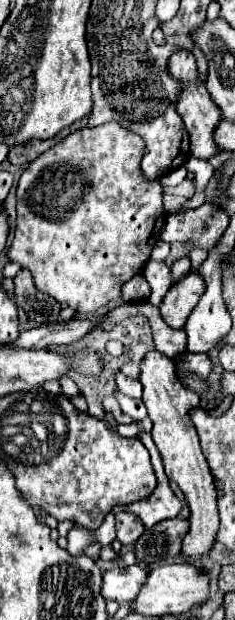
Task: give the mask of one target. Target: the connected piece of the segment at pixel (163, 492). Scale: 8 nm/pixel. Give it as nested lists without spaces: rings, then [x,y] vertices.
[[[165,481],[163,485],[159,483],[157,489],[143,501],[131,503],[125,507],[125,511],[133,511],[147,529],[157,525],[163,519],[175,519],[181,513],[183,503],[175,497],[175,493],[169,489],[169,483]]]

